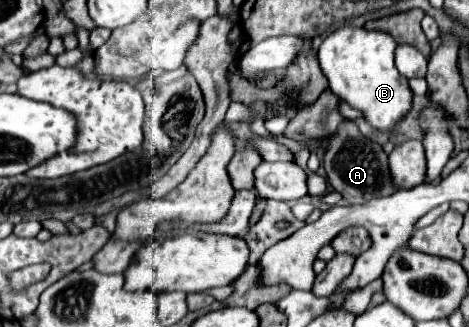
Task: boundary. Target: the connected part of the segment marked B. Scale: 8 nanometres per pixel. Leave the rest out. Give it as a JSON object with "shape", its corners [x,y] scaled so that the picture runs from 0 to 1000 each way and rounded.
{"shape":[[[733,80],[704,104],[678,153],[678,190],[691,232],[699,239],[704,275],[725,306],[768,336],[780,379],[810,404],[844,391],[853,367],[878,336],[883,281],[840,196],[840,153],[844,128],[832,104],[751,80]]]}

